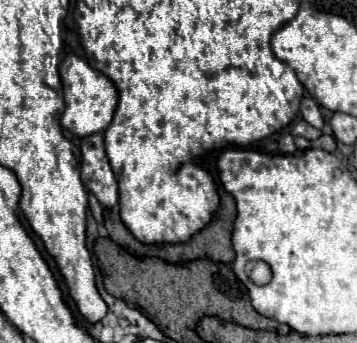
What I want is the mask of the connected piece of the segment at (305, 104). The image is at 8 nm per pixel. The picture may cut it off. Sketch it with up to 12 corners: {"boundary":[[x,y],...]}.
{"boundary":[[313,98],[301,100],[301,114],[311,126],[323,128],[319,104]]}

